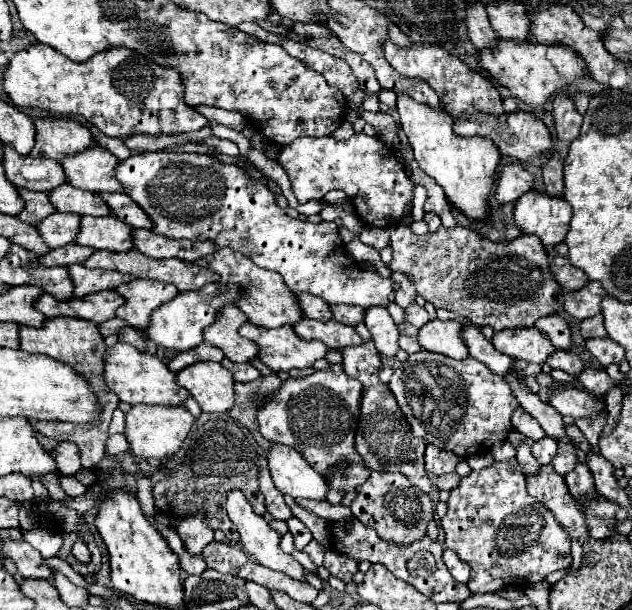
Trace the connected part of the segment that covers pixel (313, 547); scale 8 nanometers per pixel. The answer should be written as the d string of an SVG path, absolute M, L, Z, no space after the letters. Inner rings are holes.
M312 540L312 542L304 548L304 552L310 554L310 558L312 558L312 562L314 562L316 566L322 564L322 558L324 558L324 546L322 546L322 544L318 544L316 540Z

